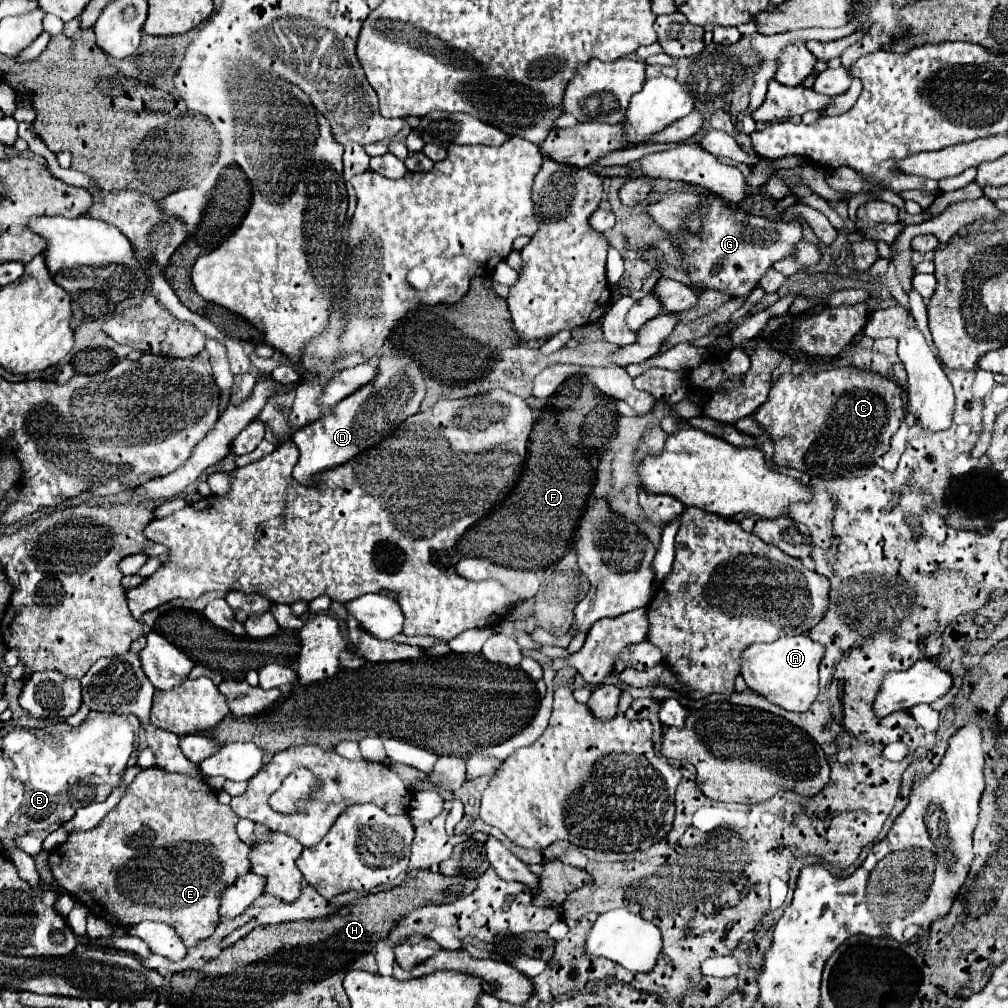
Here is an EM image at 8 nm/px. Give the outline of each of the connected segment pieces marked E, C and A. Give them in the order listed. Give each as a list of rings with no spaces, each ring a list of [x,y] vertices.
[[[150,767],[136,775],[122,801],[94,829],[74,831],[50,853],[52,873],[58,885],[106,923],[118,925],[120,921],[124,927],[130,927],[130,923],[134,925],[142,919],[164,921],[176,927],[186,947],[192,947],[214,933],[220,919],[218,907],[224,887],[250,871],[250,847],[238,839],[238,819],[232,807],[216,799],[216,791],[204,779]]]
[[[844,369],[832,371],[810,371],[810,373],[784,373],[770,389],[770,395],[758,411],[752,413],[754,421],[770,435],[774,445],[772,461],[778,467],[798,469],[810,477],[840,479],[840,477],[862,477],[866,475],[876,459],[880,459],[888,447],[890,437],[898,431],[900,419],[906,407],[906,391],[874,373],[854,373]]]
[[[780,637],[772,643],[752,643],[740,655],[742,677],[746,685],[766,697],[770,703],[780,705],[788,711],[808,711],[820,693],[818,685],[818,665],[824,655],[820,643],[814,643],[810,637]]]

